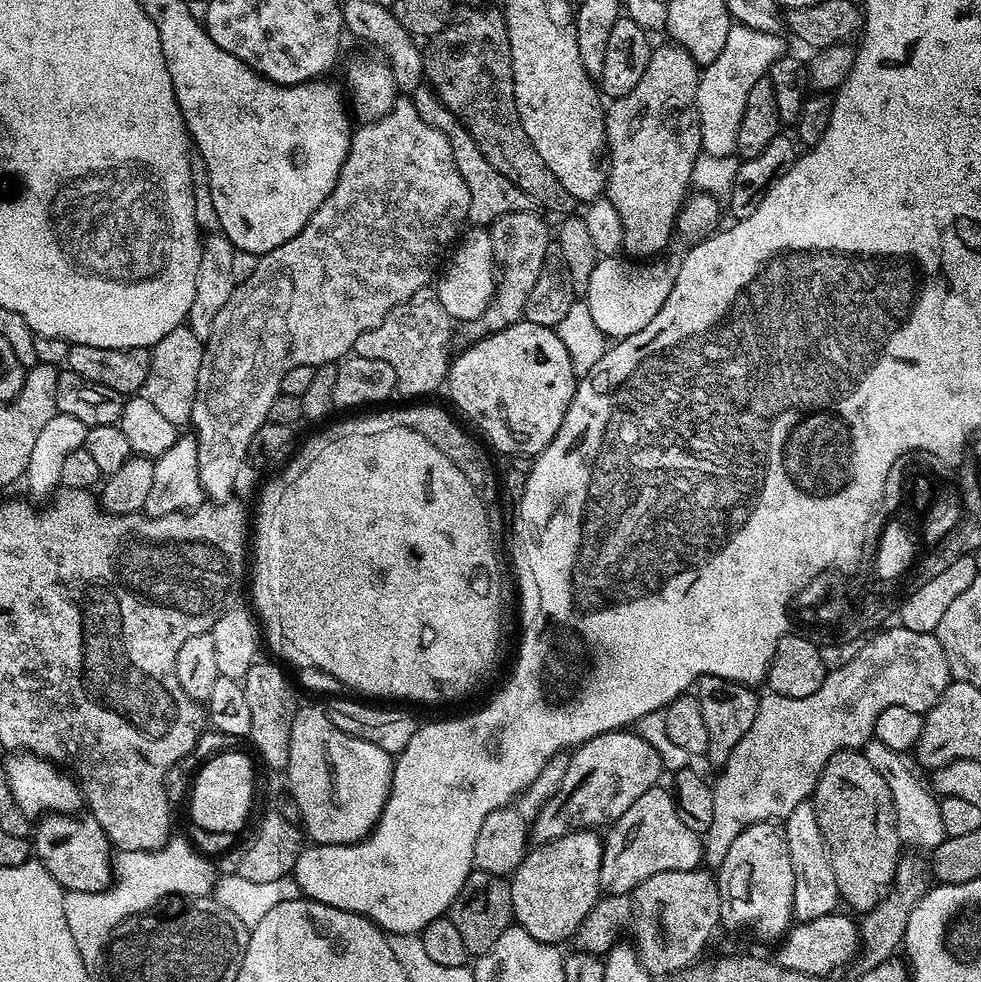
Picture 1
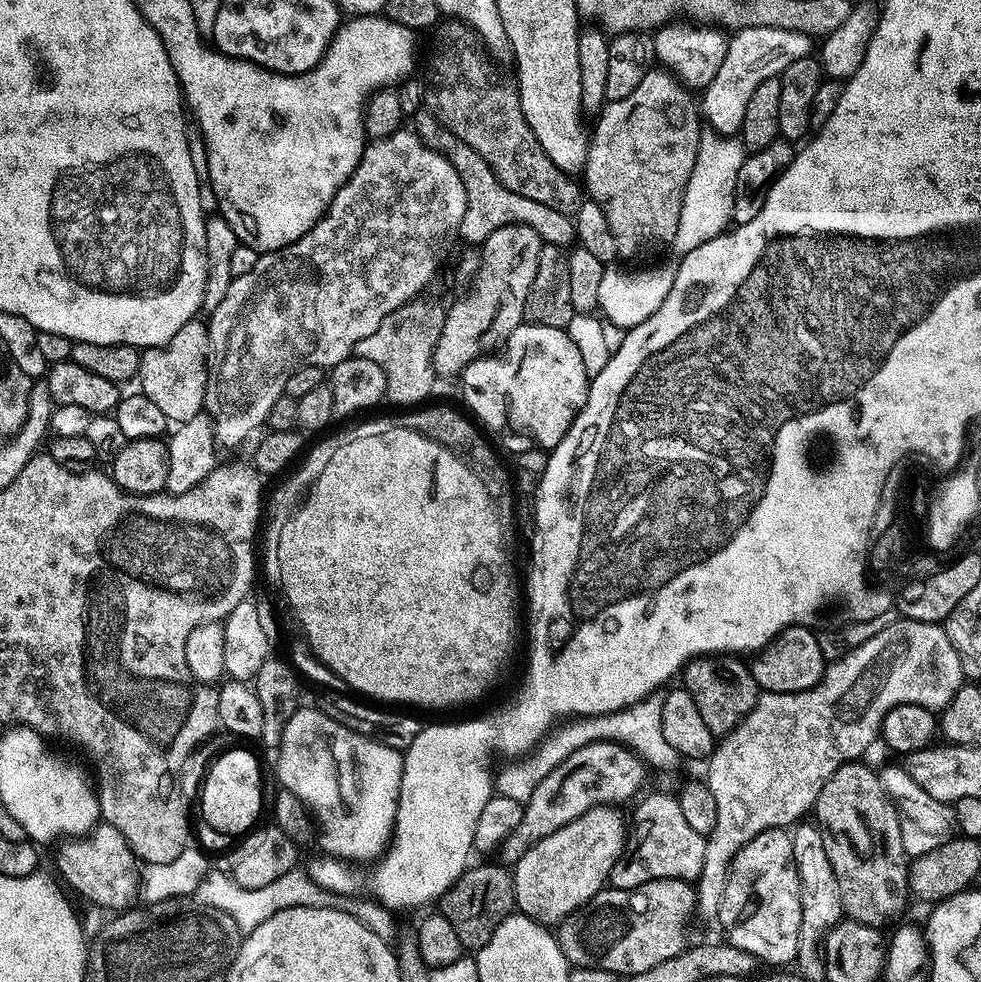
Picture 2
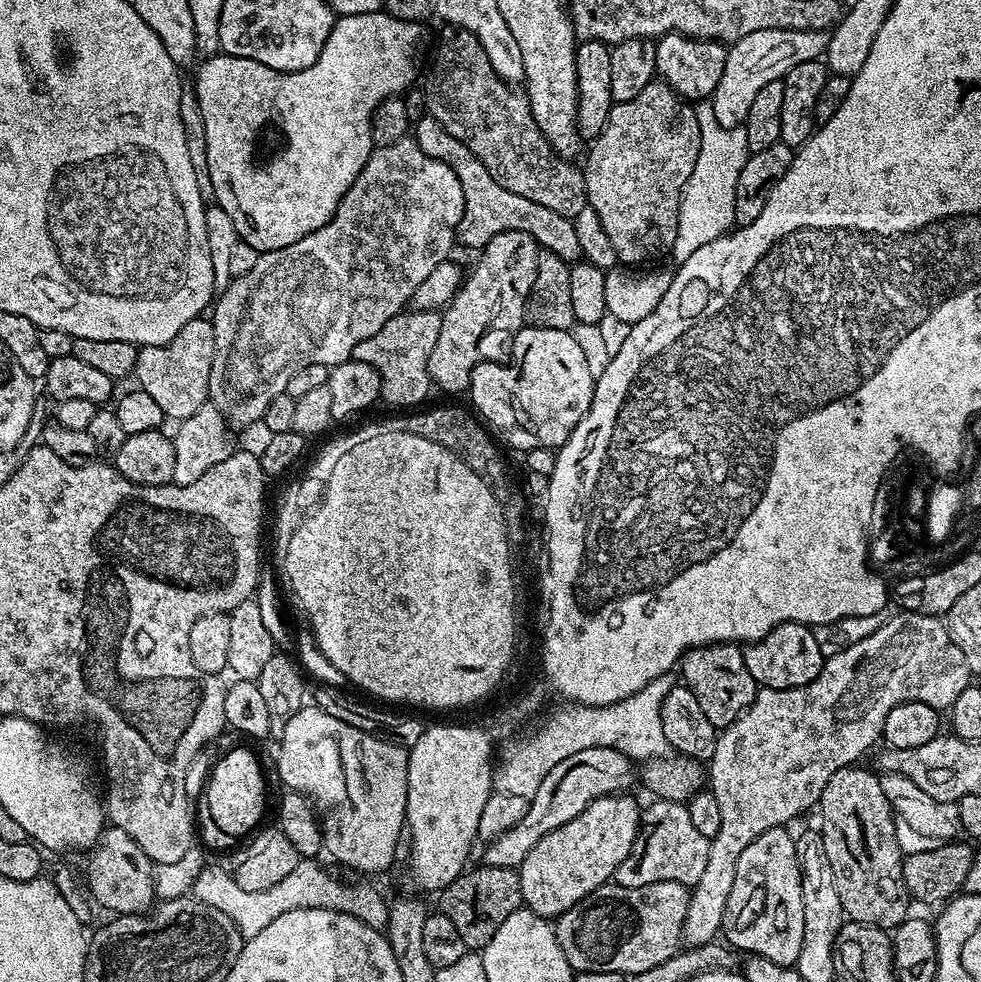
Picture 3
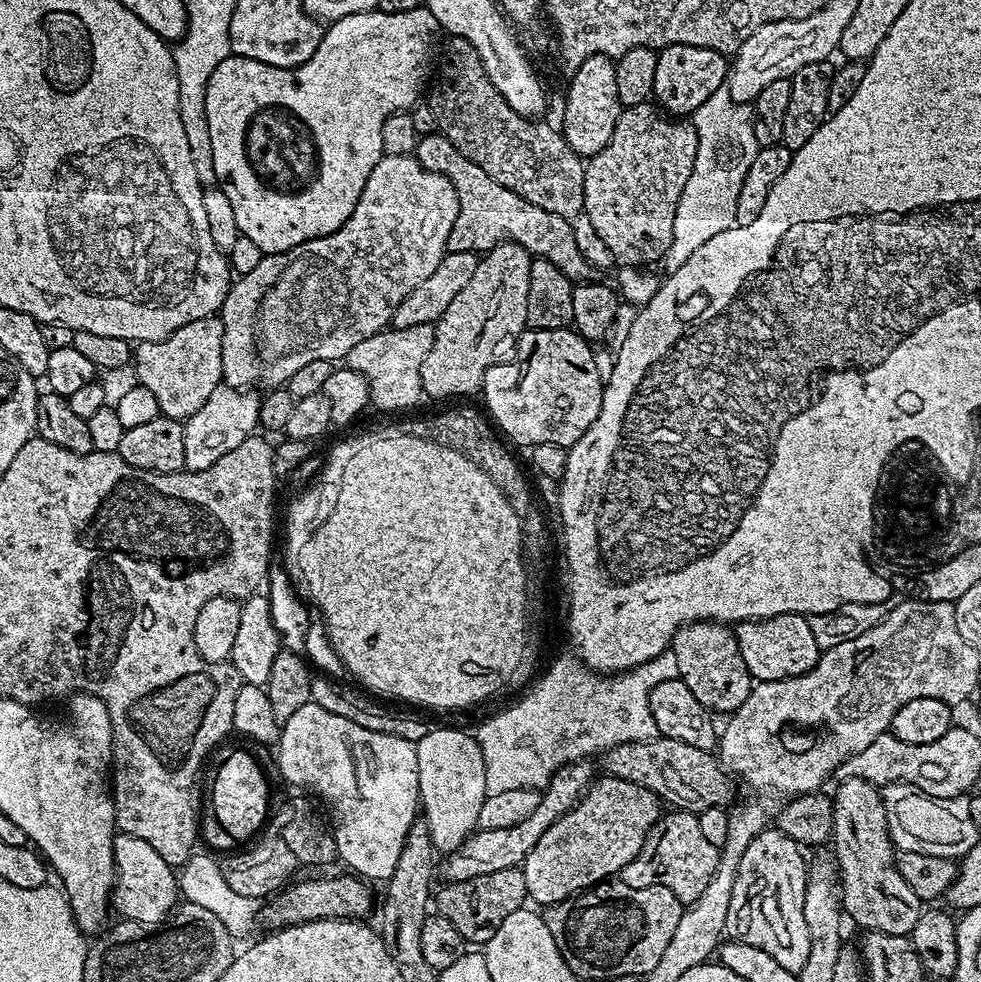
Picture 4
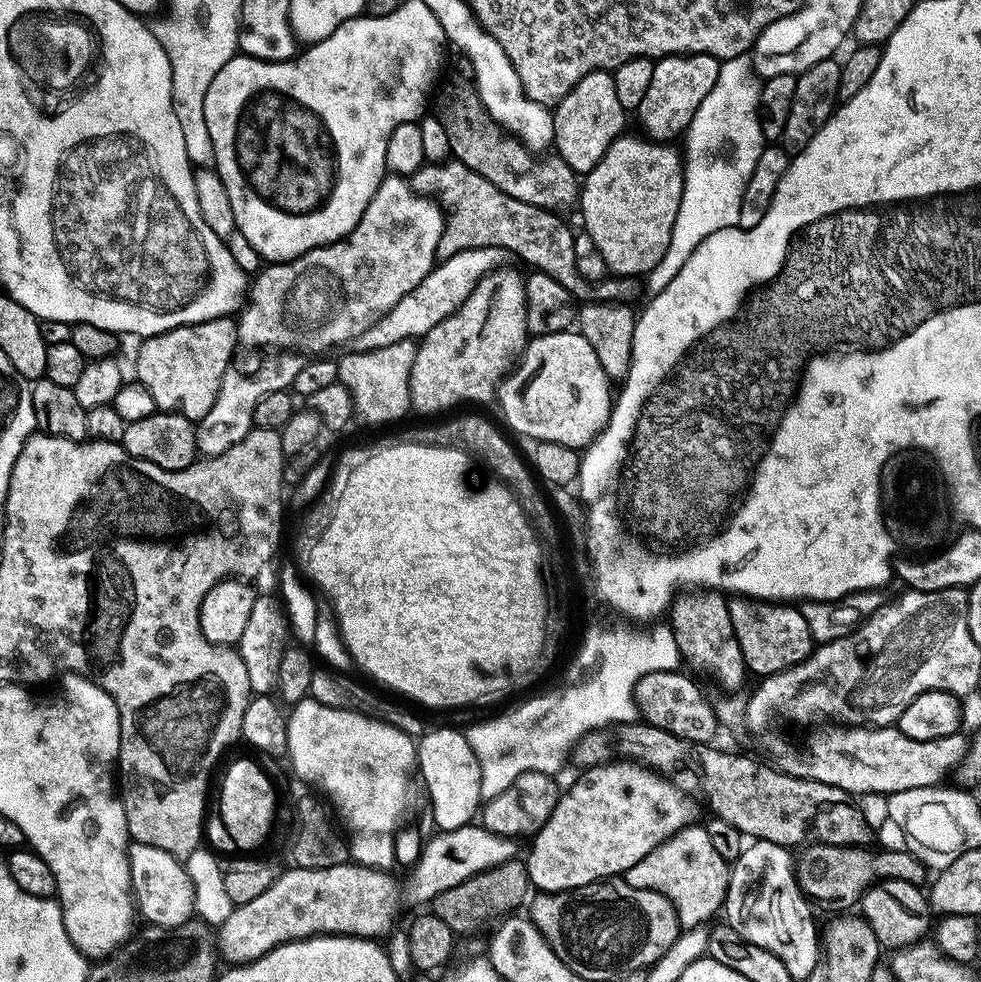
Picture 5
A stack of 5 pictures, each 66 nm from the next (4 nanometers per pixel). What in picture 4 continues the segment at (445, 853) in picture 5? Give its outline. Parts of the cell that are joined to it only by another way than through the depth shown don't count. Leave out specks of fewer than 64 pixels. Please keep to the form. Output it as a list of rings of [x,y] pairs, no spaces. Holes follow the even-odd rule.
[[[583,759],[571,764],[563,764],[562,767],[557,768],[556,775],[544,785],[540,792],[540,805],[538,810],[534,810],[534,814],[530,814],[530,818],[526,818],[514,826],[506,826],[506,830],[486,828],[473,832],[455,850],[447,853],[441,859],[444,860],[441,864],[439,861],[439,875],[441,872],[445,876],[443,878],[445,881],[455,882],[469,880],[482,874],[495,874],[498,870],[521,867],[530,854],[530,850],[534,850],[534,846],[538,846],[538,838],[542,838],[542,834],[546,834],[546,830],[550,830],[550,826],[554,826],[554,822],[558,822],[558,818],[562,818],[562,814],[571,810],[579,802],[580,797],[587,792],[588,785],[594,779],[594,773],[588,764],[591,763],[587,759]]]

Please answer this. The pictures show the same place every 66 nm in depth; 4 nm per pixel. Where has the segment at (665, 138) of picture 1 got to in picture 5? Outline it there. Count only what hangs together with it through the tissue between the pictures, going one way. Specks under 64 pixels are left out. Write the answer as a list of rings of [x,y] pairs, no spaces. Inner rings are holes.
[[[628,135],[619,136],[610,146],[610,150],[606,150],[606,154],[600,159],[598,166],[594,166],[594,170],[590,170],[583,177],[578,201],[578,213],[580,212],[581,218],[584,219],[583,231],[588,232],[590,238],[594,238],[594,246],[598,246],[602,258],[606,258],[609,273],[620,278],[643,277],[650,270],[654,270],[654,266],[658,266],[658,262],[662,262],[662,258],[666,254],[666,246],[670,246],[670,238],[674,234],[674,218],[678,218],[678,206],[682,202],[682,190],[684,189],[684,157],[679,147],[671,148],[674,147],[671,143],[645,138],[643,135],[640,135],[641,137]]]

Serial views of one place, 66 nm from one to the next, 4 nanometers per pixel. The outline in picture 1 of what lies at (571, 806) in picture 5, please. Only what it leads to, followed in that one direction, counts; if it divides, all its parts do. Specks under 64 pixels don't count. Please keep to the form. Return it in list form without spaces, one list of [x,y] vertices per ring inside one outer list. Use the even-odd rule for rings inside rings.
[[[596,830],[571,832],[562,838],[552,840],[549,844],[535,845],[510,877],[512,915],[515,923],[524,928],[526,934],[530,934],[530,938],[536,938],[543,944],[560,946],[563,945],[563,940],[571,941],[586,914],[590,914],[596,901],[601,899],[600,867],[603,853],[604,842],[601,833]]]

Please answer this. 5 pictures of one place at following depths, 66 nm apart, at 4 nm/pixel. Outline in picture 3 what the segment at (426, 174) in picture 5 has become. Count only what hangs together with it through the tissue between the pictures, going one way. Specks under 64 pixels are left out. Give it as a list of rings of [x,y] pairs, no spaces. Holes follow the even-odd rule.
[[[425,114],[414,124],[414,139],[416,145],[430,158],[438,158],[438,162],[446,162],[454,174],[458,174],[458,182],[462,182],[462,198],[464,209],[462,218],[456,227],[456,239],[468,248],[479,250],[485,248],[494,238],[494,234],[502,234],[506,230],[522,230],[536,239],[541,248],[558,254],[558,258],[569,262],[581,259],[582,253],[578,246],[578,234],[572,221],[562,218],[562,214],[554,214],[554,210],[546,210],[546,206],[538,206],[538,202],[530,202],[530,198],[522,198],[522,194],[510,194],[506,186],[498,186],[494,178],[490,178],[490,170],[443,128],[433,116]]]

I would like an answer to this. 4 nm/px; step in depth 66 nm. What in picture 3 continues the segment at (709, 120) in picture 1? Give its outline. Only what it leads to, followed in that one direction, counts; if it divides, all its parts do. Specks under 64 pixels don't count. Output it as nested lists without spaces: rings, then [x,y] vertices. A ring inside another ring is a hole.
[[[758,30],[737,40],[728,48],[726,70],[722,70],[722,78],[718,78],[718,86],[710,97],[714,118],[723,128],[741,127],[758,90],[762,90],[766,82],[783,80],[791,68],[798,66],[798,62],[821,59],[828,38],[829,33],[824,30]]]

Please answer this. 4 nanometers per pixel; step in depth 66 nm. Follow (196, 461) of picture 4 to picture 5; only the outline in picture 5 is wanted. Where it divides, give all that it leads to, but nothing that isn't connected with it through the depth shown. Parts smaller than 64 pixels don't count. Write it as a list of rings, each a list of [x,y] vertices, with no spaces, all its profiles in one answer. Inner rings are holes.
[[[295,353],[273,356],[276,357],[266,361],[257,372],[252,372],[249,376],[243,376],[236,370],[229,370],[222,378],[222,386],[218,390],[218,396],[214,398],[214,404],[195,425],[196,450],[201,457],[217,456],[222,454],[222,450],[230,450],[234,442],[242,442],[242,438],[246,438],[246,434],[254,427],[252,411],[254,406],[258,406],[261,398],[271,392],[291,389],[302,363],[301,357]]]

